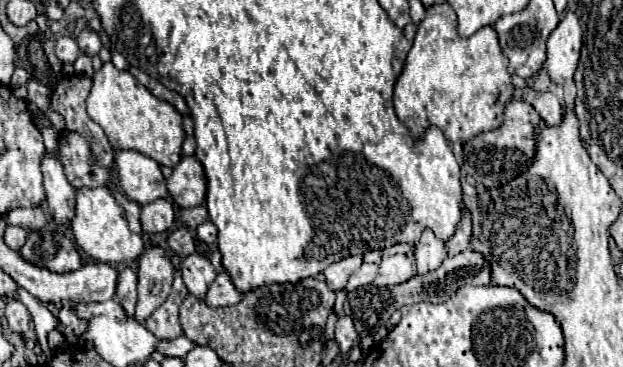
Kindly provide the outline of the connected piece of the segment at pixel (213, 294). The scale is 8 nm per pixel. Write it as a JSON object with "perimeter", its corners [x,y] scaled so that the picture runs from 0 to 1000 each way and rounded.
{"perimeter":[[[350,747],[347,763],[340,768],[327,823],[340,839],[347,834],[369,834],[369,828],[379,828],[385,823],[385,812],[392,812],[392,796],[379,790],[379,779],[372,774],[369,752],[366,747]]]}

